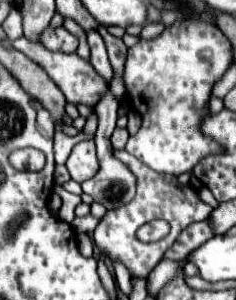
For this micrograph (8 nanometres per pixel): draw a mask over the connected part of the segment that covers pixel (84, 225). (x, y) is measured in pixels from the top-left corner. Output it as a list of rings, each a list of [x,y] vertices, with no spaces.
[[[91,214],[85,216],[85,218],[75,218],[71,222],[71,226],[75,228],[75,232],[85,232],[85,234],[91,234],[97,224],[99,224],[99,220],[95,220]]]

